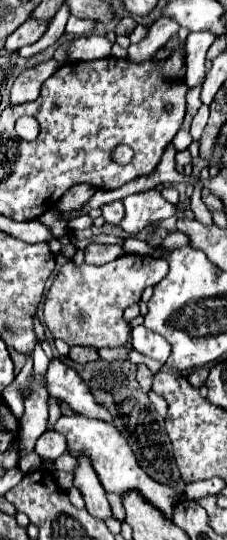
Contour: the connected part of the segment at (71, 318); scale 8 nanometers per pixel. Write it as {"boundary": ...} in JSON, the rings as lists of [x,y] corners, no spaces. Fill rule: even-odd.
{"boundary":[[[125,253],[119,259],[101,267],[87,263],[75,265],[73,261],[69,261],[59,269],[47,293],[45,325],[55,339],[63,339],[67,345],[83,345],[95,349],[125,345],[131,335],[131,325],[125,321],[123,311],[129,305],[139,303],[143,291],[149,285],[157,285],[167,275],[167,271],[169,267],[165,259],[133,253]]]}

